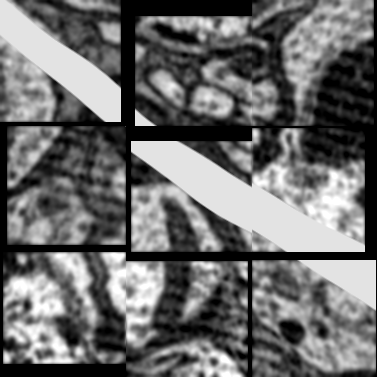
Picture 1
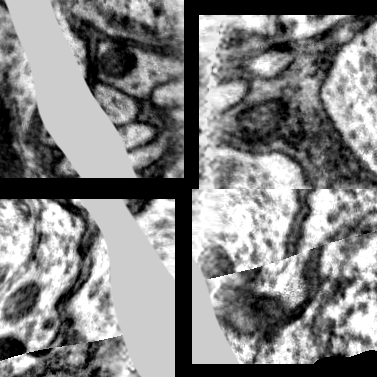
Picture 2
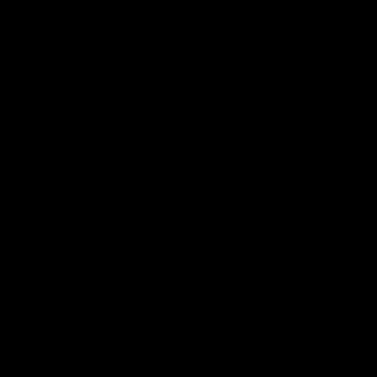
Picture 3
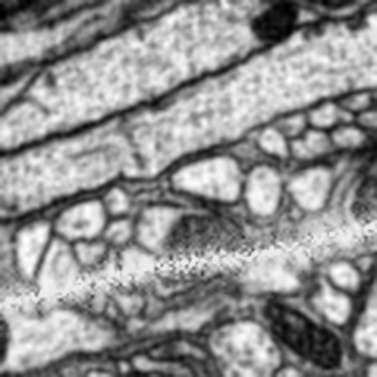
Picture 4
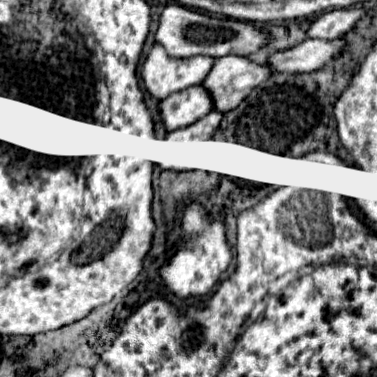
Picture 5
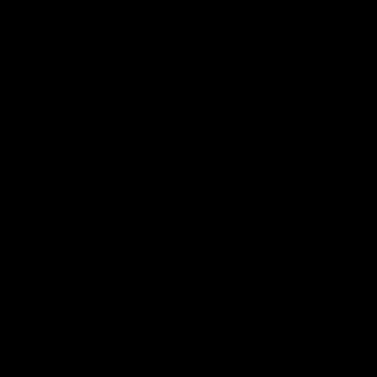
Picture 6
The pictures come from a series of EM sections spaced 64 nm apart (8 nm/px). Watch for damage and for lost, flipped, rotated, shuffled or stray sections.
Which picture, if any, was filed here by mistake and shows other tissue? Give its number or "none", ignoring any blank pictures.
4

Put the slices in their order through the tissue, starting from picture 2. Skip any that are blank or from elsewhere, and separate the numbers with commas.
2, 1, 5

